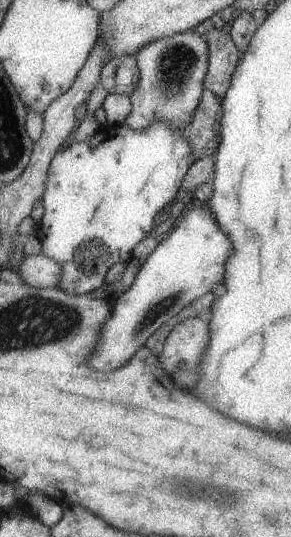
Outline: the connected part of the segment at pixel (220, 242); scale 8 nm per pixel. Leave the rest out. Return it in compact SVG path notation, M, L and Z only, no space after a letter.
M208 208L190 210L180 224L177 220L158 240L144 264L139 266L133 283L113 299L109 317L99 328L92 358L86 362L88 368L108 372L122 366L161 324L222 280L220 276L224 260L230 254L230 240L220 232Z

